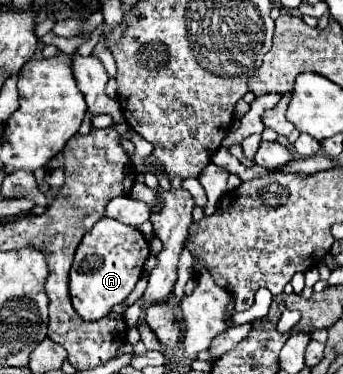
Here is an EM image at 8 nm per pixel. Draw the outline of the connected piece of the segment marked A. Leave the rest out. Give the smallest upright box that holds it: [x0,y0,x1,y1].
[70,217,150,321]

